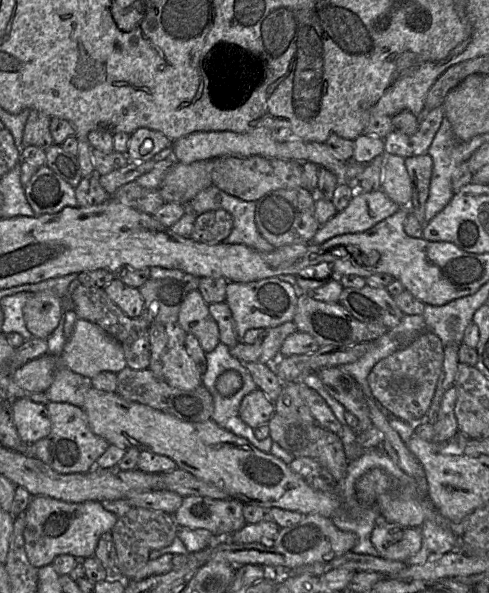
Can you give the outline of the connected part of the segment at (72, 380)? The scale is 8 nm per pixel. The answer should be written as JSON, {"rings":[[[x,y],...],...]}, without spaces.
{"rings":[[[59,366],[49,388],[44,392],[52,402],[70,403],[82,407],[84,394],[91,386],[91,379],[83,377],[65,366]]]}

